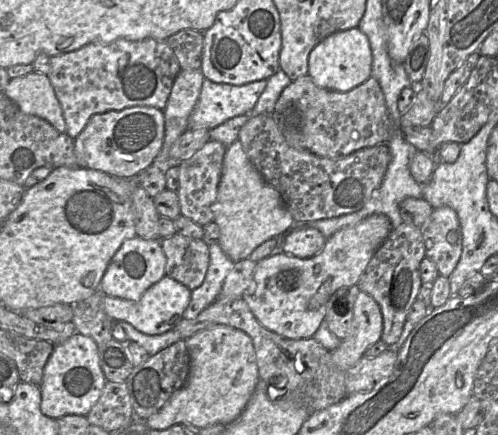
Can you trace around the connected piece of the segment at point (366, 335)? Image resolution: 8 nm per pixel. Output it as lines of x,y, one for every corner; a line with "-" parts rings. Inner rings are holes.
360,291
354,303
352,331
337,349
331,351
333,364
347,372
370,346
381,340
382,332
380,306
369,294

